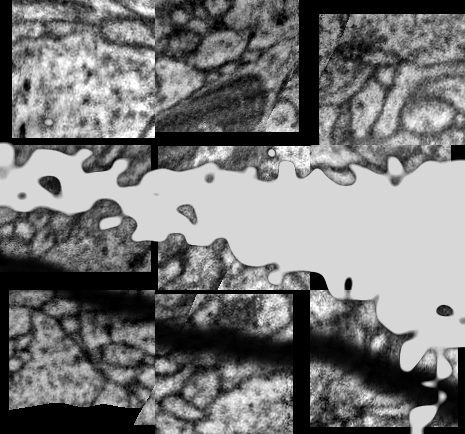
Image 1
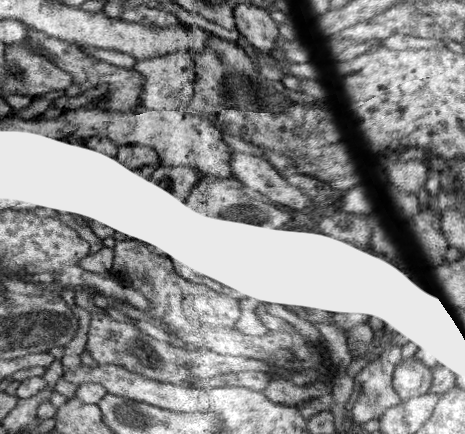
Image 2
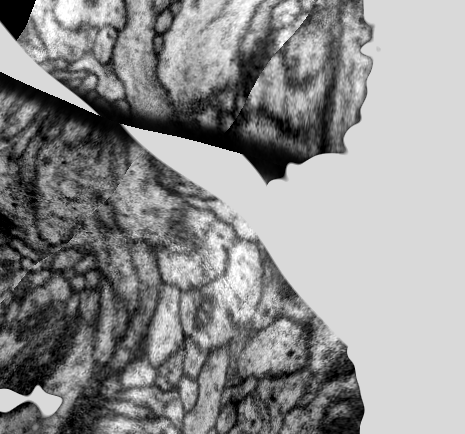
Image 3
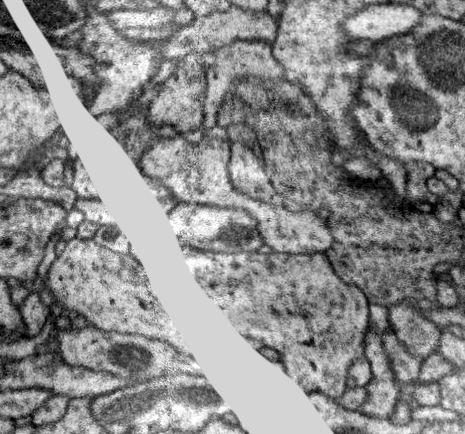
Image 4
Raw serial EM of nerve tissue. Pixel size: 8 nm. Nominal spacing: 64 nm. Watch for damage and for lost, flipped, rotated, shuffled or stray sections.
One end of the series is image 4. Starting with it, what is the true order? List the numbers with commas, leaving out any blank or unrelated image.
4, 2, 1, 3

